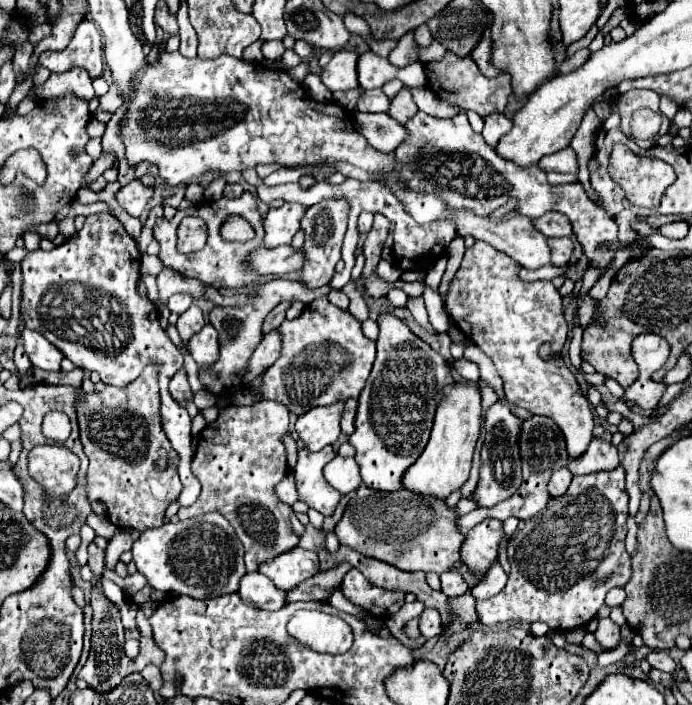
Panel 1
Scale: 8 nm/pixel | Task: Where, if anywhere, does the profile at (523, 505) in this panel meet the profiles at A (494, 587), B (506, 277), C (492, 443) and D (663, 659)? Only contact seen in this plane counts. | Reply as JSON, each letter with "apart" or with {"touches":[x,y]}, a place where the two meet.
{"A":"apart","B":{"touches":[559,429]},"C":{"touches":[521,471]},"D":"apart"}

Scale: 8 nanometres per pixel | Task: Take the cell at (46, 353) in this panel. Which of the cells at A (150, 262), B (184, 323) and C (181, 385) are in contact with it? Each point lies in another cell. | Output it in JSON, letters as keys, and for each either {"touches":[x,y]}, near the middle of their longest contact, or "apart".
{"A":"apart","B":"apart","C":"apart"}

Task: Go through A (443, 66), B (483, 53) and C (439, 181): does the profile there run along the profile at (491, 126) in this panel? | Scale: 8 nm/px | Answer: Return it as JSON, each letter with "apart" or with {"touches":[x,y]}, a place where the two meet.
{"A":{"touches":[493,113]},"B":"apart","C":{"touches":[486,141]}}

